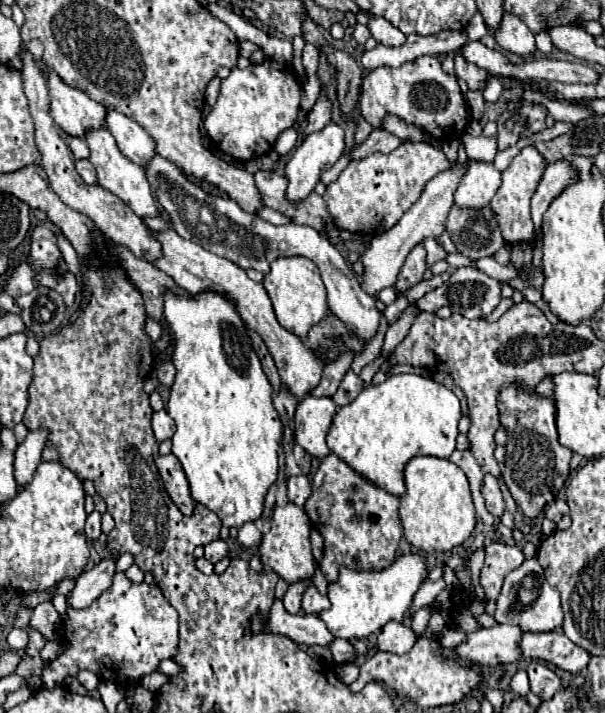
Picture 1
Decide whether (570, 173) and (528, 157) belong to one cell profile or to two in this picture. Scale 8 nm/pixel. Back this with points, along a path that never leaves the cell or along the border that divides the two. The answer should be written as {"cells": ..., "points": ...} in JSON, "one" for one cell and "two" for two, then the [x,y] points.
{"cells":"two","points":[[537,231],[531,219],[530,204],[534,192],[541,182],[542,172],[545,172],[548,164]]}

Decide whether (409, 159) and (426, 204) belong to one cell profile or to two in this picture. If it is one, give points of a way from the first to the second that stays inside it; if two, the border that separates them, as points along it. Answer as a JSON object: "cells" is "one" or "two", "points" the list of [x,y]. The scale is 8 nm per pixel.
{"cells":"two","points":[[373,236],[380,235],[382,232],[388,231],[393,227],[417,202],[423,189],[425,189],[425,185],[437,173],[448,169],[451,163]]}

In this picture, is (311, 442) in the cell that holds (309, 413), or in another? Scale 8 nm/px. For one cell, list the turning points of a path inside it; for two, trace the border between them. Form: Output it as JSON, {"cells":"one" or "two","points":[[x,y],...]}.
{"cells":"one","points":[[311,428]]}

